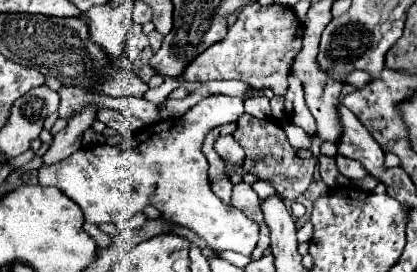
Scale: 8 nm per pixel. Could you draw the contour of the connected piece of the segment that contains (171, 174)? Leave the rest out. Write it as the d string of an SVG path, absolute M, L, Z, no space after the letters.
M208 96L194 108L190 108L184 116L176 120L160 120L156 122L156 132L140 142L140 146L130 144L95 144L92 148L80 148L74 152L66 162L58 162L54 166L46 166L38 170L40 186L54 186L60 192L64 192L68 198L72 198L84 212L84 220L90 224L102 224L102 222L120 222L136 212L142 212L148 204L156 206L168 220L174 220L180 226L186 226L194 230L206 244L210 244L216 250L232 250L240 252L244 256L252 256L256 242L258 242L258 224L246 218L238 208L230 208L228 204L220 202L220 198L210 190L208 184L208 162L202 154L202 142L210 128L220 124L238 122L238 118L244 114L244 100L242 98L230 98L230 96Z

